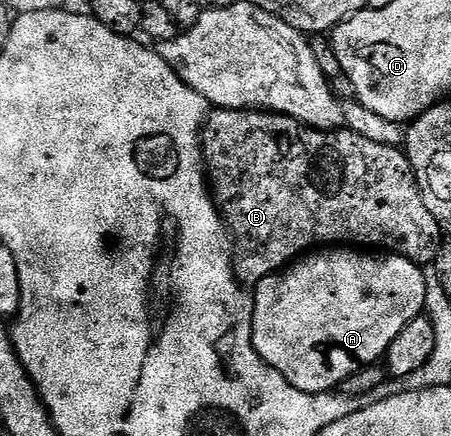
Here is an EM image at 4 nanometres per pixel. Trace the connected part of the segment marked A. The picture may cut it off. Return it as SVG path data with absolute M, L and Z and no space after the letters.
M330 246L325 250L311 251L281 272L261 280L252 295L254 349L265 364L284 374L296 390L305 392L337 389L364 366L377 365L385 357L388 346L392 346L392 338L396 338L408 322L423 315L426 307L424 271L419 265L403 256L374 255L350 246Z

